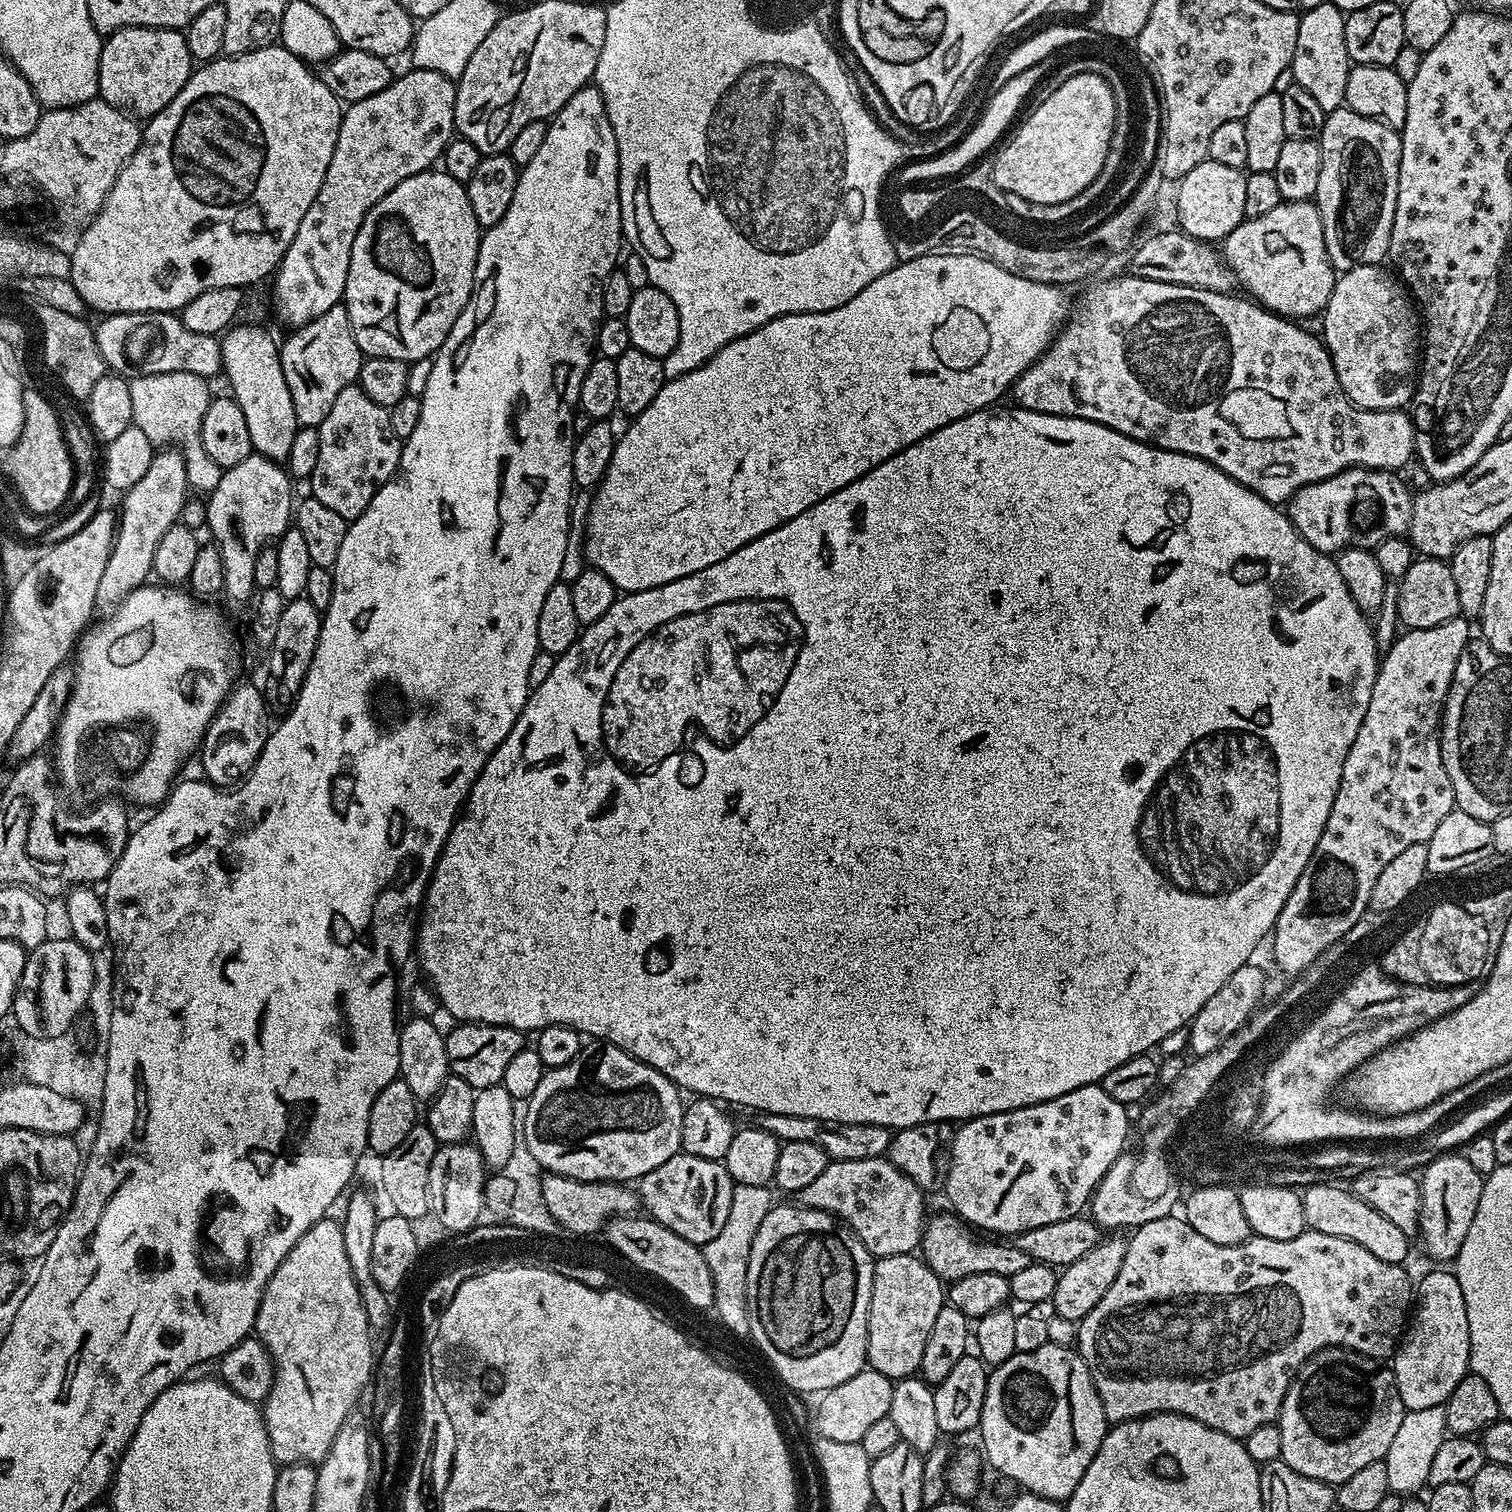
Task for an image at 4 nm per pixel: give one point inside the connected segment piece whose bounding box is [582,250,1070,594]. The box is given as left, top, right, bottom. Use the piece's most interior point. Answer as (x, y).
(786, 415)

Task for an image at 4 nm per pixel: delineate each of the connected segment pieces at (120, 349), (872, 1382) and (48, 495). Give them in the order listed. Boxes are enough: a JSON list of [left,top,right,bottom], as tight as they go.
[[94,312,223,376],[814,1367,894,1444],[2,387,72,517]]

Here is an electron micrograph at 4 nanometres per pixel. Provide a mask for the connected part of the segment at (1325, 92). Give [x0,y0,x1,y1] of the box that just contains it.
[1290,2,1350,114]

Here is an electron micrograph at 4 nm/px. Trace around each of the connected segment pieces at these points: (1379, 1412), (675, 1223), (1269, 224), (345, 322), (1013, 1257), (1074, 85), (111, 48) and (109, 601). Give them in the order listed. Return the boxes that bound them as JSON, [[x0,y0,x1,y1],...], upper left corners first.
[[1278,1348,1405,1486],[638,1150,732,1246],[1222,200,1337,318],[279,303,366,428],[921,1212,1034,1283],[992,74,1115,204],[98,28,194,118],[96,451,190,610]]

